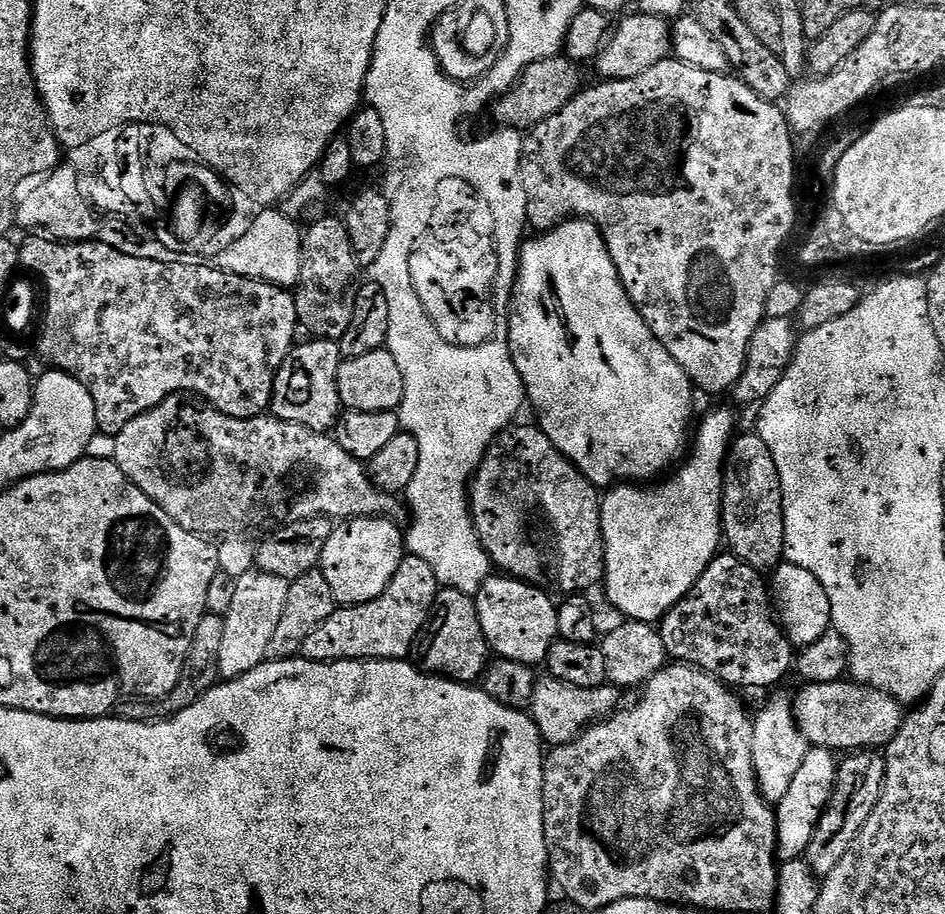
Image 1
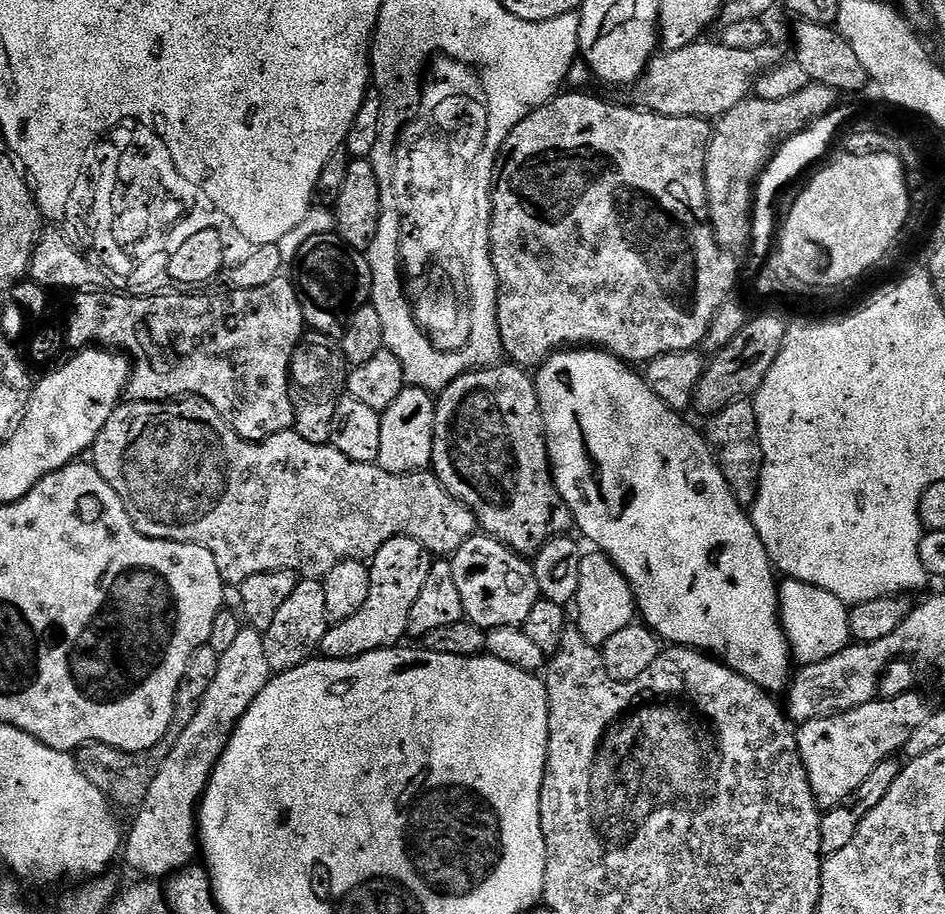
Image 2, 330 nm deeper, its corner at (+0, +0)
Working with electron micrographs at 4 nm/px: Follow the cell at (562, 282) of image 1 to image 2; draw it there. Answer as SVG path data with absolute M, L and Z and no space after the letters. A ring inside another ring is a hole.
M572 346L567 350L552 353L535 373L536 393L540 403L540 413L544 419L544 436L548 439L548 464L552 467L552 480L562 494L566 506L572 511L575 527L599 551L603 552L617 570L628 579L643 623L656 633L661 641L672 646L695 648L705 654L714 654L715 659L733 668L742 678L757 684L769 694L783 693L787 689L793 675L794 657L784 637L784 628L780 625L780 598L778 580L774 575L774 565L768 559L766 546L762 546L762 538L758 538L758 530L752 524L752 517L745 505L739 504L722 474L720 465L705 437L700 436L684 421L681 413L675 412L649 386L647 379L636 372L631 372L625 361L613 356L607 350L595 346Z

